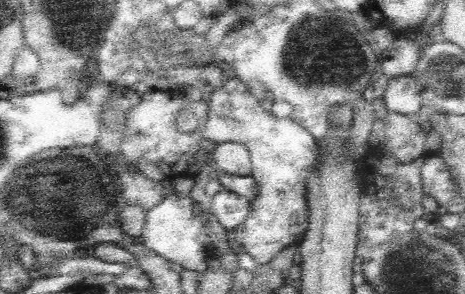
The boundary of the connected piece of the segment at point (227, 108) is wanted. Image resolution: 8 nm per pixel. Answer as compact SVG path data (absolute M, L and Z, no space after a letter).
M229 78L224 86L211 90L207 104L208 114L202 135L217 145L223 143L243 144L250 153L252 177L258 184L257 196L250 201L251 212L237 228L227 232L228 238L242 244L258 265L267 264L281 249L297 246L309 226L307 208L306 178L312 172L312 164L320 154L312 134L291 118L277 118L261 105L261 97L255 96L241 80Z

